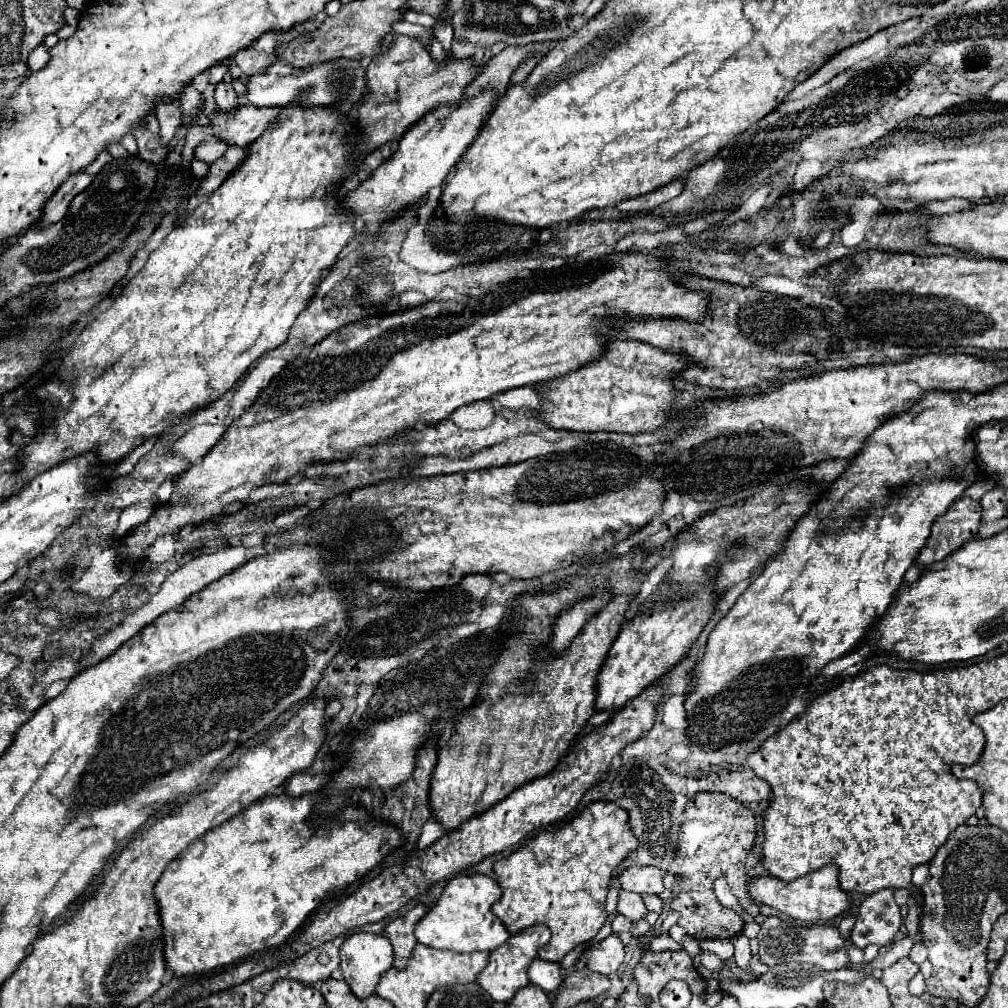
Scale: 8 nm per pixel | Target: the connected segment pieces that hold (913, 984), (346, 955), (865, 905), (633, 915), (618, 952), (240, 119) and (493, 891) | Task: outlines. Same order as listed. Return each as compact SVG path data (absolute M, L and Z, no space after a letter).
M919 971L909 982L909 991L912 995L922 996L925 989L925 978L923 974Z
M352 933L340 947L342 977L360 999L374 995L386 969L392 967L392 945L384 935Z
M882 889L860 903L852 943L860 949L874 943L878 947L890 945L900 929L900 909L894 903L894 889Z
M622 889L620 899L618 899L618 913L628 917L630 921L638 921L648 913L648 909L644 907L644 901L638 893L630 893Z
M608 935L604 941L594 943L586 951L586 965L594 973L610 975L622 965L622 961L624 961L624 945L616 935Z
M244 105L232 113L218 111L212 115L214 133L230 145L250 145L254 143L266 127L276 121L280 107L256 107Z
M456 875L448 879L438 903L418 921L414 927L414 935L418 943L434 947L434 949L450 949L458 953L472 951L494 951L510 933L504 923L492 915L490 907L500 899L498 883L488 875Z

